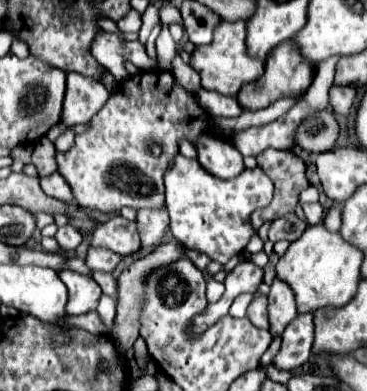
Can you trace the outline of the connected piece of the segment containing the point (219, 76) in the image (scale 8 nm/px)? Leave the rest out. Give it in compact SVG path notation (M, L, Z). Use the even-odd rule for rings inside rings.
M221 21L213 31L213 41L209 45L199 45L191 53L189 63L201 77L201 87L217 91L221 95L237 95L245 83L253 83L263 75L263 61L251 59L245 47L245 21Z

